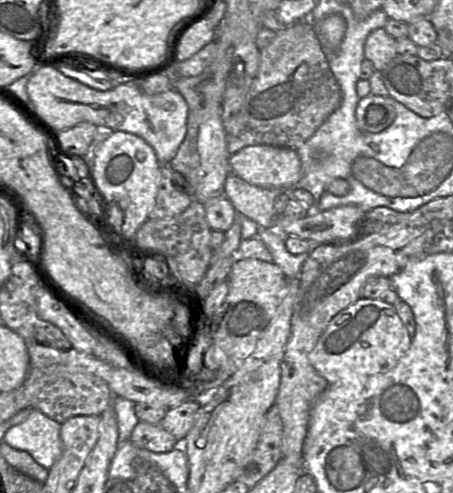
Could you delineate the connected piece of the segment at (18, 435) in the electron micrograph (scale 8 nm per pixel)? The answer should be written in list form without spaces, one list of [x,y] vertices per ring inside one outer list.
[[[34,408],[27,419],[6,432],[3,441],[28,452],[38,464],[49,470],[62,452],[60,428],[60,423]]]

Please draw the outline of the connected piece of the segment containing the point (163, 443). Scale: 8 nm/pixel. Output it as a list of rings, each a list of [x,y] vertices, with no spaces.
[[[139,422],[133,429],[130,439],[134,446],[154,453],[170,452],[181,443],[163,427]]]

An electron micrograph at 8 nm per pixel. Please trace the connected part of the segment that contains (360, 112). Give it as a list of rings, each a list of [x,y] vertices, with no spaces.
[[[368,95],[360,98],[356,110],[356,123],[360,130],[377,133],[389,127],[396,113],[393,98],[389,96]]]

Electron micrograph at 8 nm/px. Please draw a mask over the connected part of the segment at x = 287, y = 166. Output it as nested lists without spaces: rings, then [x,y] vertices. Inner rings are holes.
[[[273,145],[248,146],[230,156],[231,173],[262,188],[288,190],[302,177],[296,149]]]

